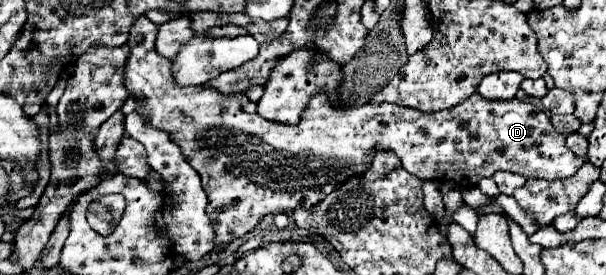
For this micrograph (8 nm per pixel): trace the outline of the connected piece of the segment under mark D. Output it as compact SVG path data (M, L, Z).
M139 17L129 31L127 45L131 47L127 69L125 69L125 85L139 101L137 113L151 121L155 127L167 131L173 141L181 147L189 165L201 175L203 189L207 191L209 205L207 215L213 221L217 245L231 243L235 237L251 231L257 221L269 213L283 213L287 209L295 209L297 205L311 207L329 195L339 183L347 181L353 175L363 175L369 167L369 159L377 149L391 149L403 163L403 169L419 179L435 179L445 181L451 179L461 187L475 187L481 177L491 177L495 171L511 171L535 179L565 179L571 177L585 159L577 159L573 151L565 145L565 135L557 133L551 125L545 111L537 111L531 103L519 101L517 97L509 101L489 101L479 93L461 101L457 107L423 113L413 111L411 107L401 107L393 103L369 103L359 109L343 111L335 109L327 95L321 91L311 97L307 109L301 113L297 125L289 127L285 123L273 123L263 119L257 113L257 103L253 103L245 93L225 95L213 87L177 87L173 79L173 61L161 59L155 49L157 25Z

